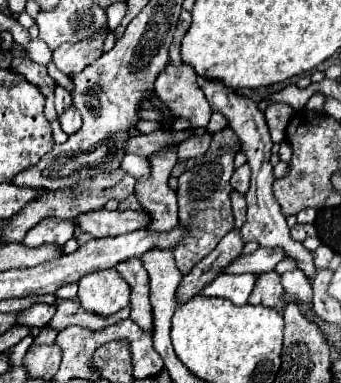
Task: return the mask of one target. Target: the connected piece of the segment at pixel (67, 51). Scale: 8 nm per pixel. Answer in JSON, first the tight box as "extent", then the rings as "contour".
{"extent":[52,32,106,76],"contour":[[[106,32],[98,34],[94,42],[78,42],[78,44],[62,44],[52,52],[54,64],[68,76],[78,74],[86,64],[94,62],[102,54]]]}

